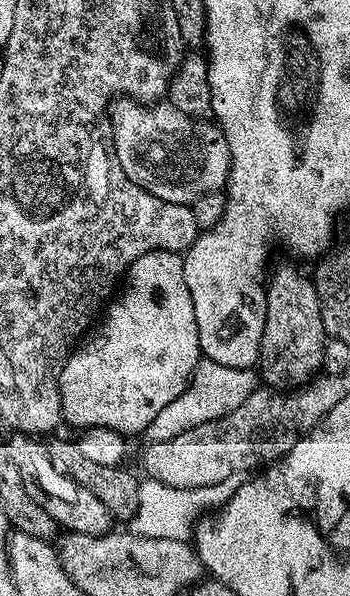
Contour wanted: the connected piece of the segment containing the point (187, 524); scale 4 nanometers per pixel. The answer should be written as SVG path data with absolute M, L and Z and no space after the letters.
M145 477L138 488L138 508L130 523L131 533L143 538L191 539L194 527L201 515L215 511L228 502L230 496L234 496L240 483L241 479L234 477L222 480L218 484L210 484L206 488L174 488L170 484L162 484L158 480Z

